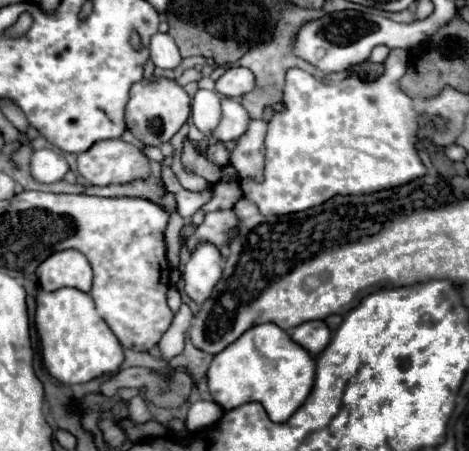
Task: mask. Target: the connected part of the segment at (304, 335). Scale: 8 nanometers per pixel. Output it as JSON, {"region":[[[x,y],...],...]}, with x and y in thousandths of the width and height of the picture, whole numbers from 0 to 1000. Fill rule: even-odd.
{"region":[[[652,712],[652,716],[635,721],[635,725],[618,738],[618,747],[623,747],[640,769],[648,769],[657,783],[674,787],[674,783],[691,778],[695,765],[699,765],[699,756],[704,756],[704,734],[699,734],[699,738],[695,738],[695,734],[699,734],[699,725],[695,725],[691,712]]]}

